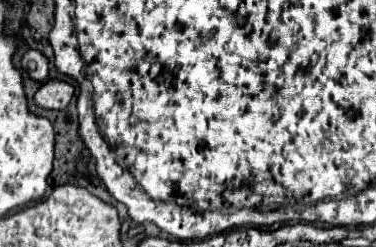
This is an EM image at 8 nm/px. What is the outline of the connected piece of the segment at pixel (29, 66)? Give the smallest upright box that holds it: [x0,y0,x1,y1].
[20,50,48,82]

